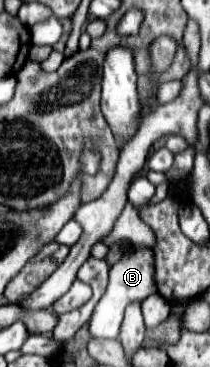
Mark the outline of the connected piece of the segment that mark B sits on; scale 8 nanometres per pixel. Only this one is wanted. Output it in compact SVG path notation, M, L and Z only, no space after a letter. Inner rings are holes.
M131 247L125 251L125 255L111 267L109 271L109 285L105 295L99 299L93 315L91 315L91 323L89 323L89 331L93 337L101 339L117 339L119 337L119 327L123 321L123 311L127 307L127 303L131 301L143 301L149 295L155 293L155 279L153 279L153 265L155 265L155 255L149 247Z

